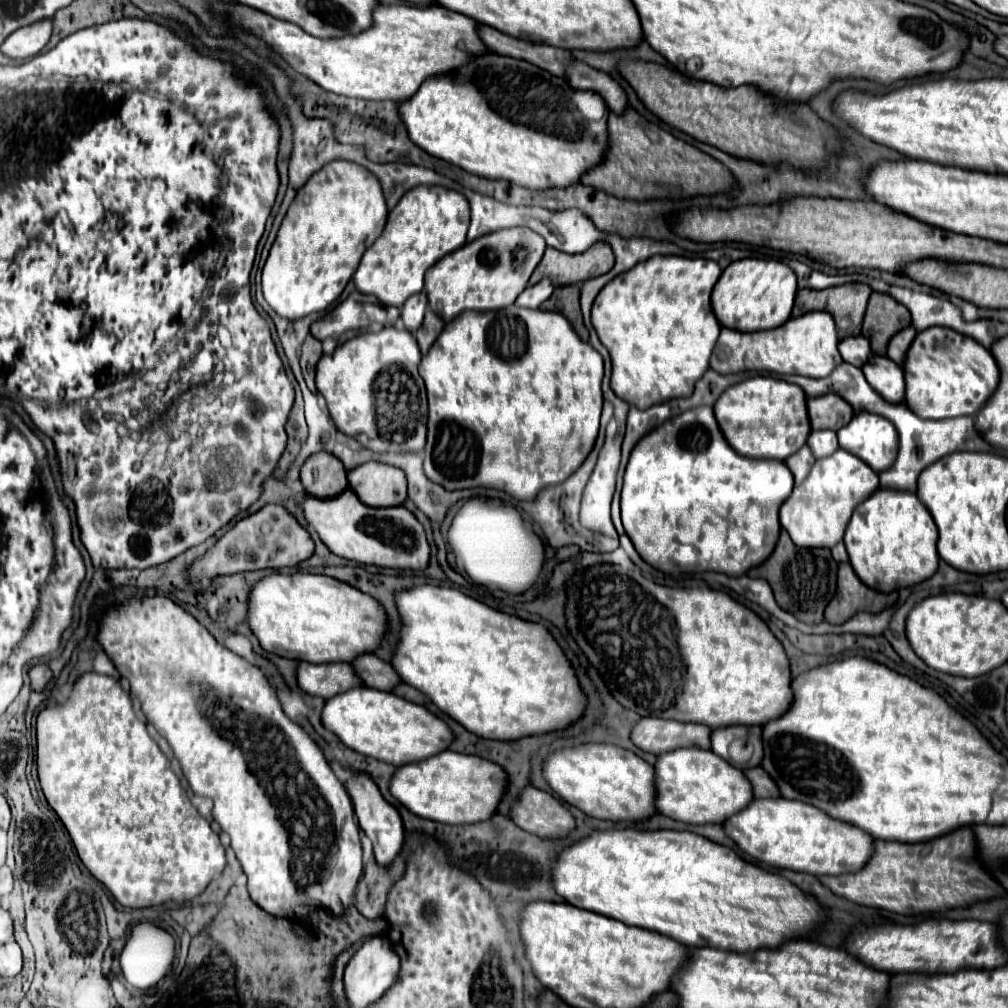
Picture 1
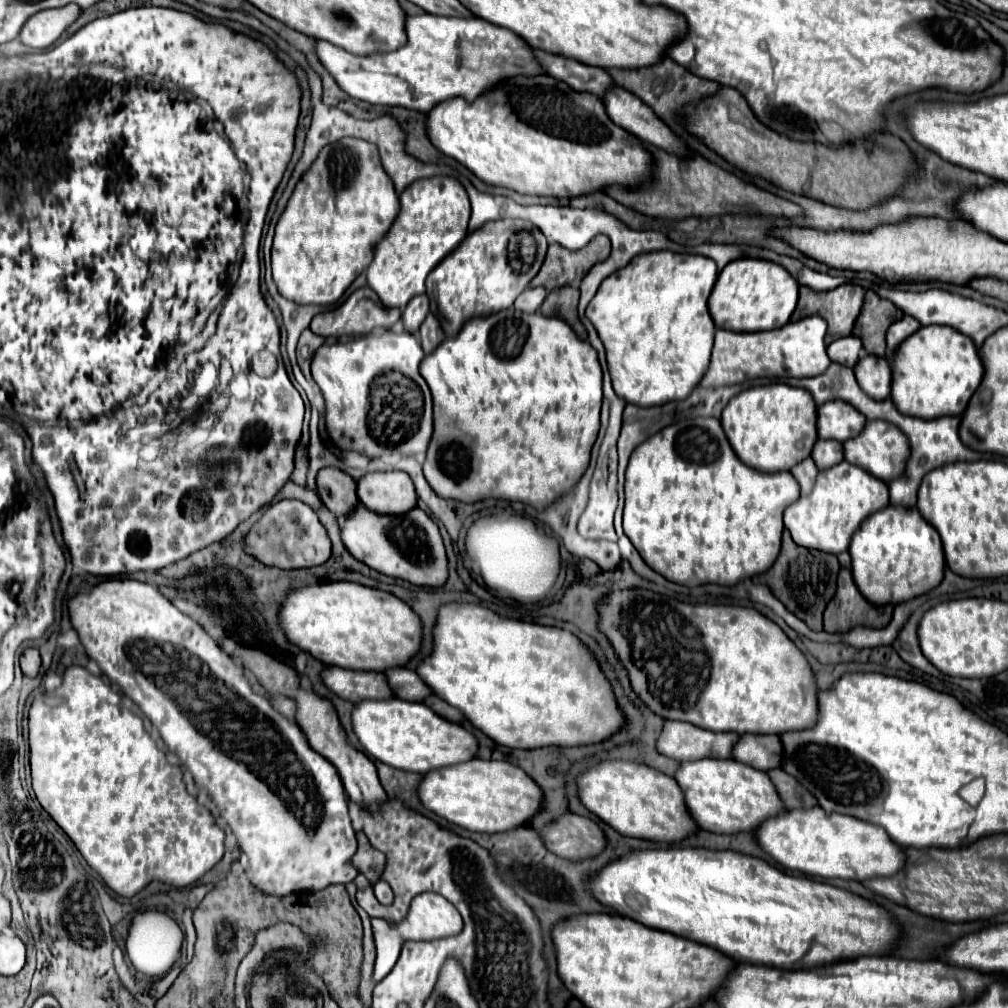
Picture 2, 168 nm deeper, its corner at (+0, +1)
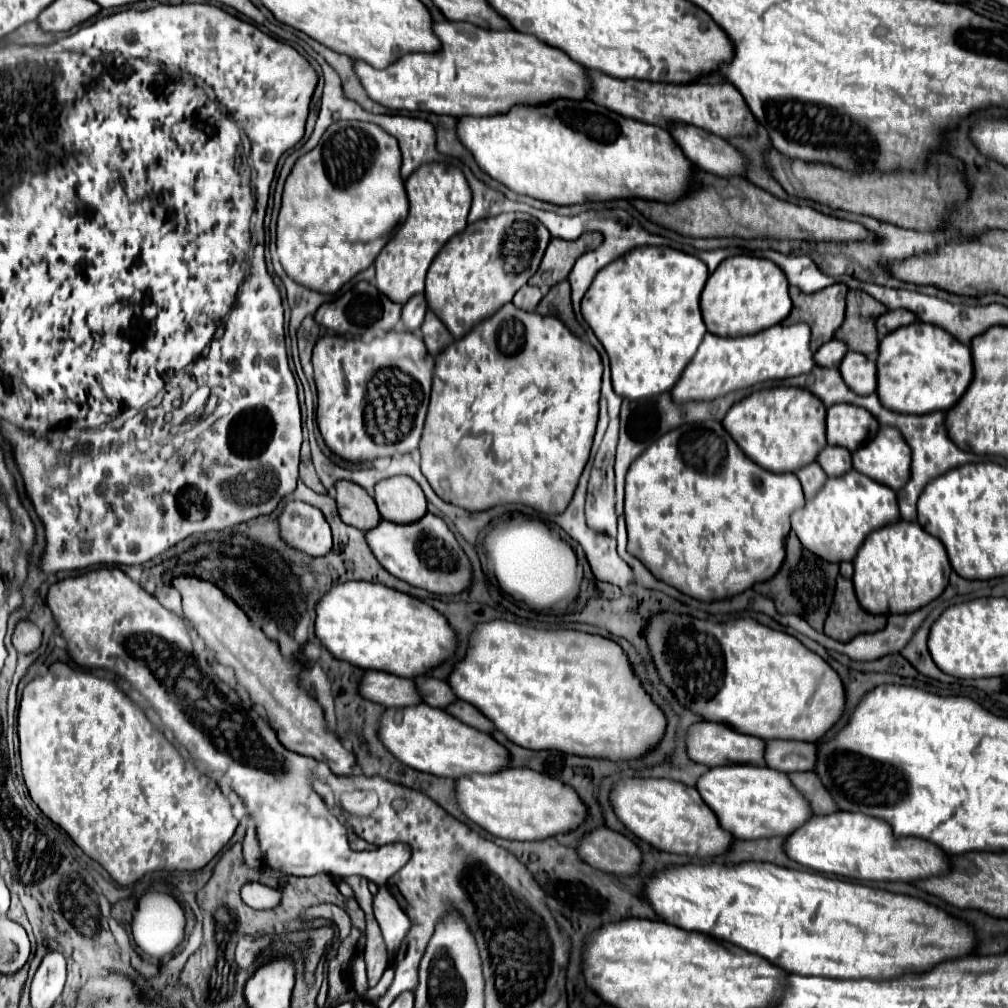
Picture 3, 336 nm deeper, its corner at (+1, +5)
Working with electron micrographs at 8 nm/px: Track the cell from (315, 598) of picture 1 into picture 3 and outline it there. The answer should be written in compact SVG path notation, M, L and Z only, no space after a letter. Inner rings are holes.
M345 581L315 605L315 635L327 651L361 669L387 671L413 679L445 661L455 649L455 631L447 619L423 601L379 583Z

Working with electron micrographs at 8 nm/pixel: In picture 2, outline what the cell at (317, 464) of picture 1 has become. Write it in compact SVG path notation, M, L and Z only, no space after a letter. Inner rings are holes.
M326 467L318 473L318 495L324 505L336 513L336 517L346 517L346 513L360 503L356 495L356 481L334 467Z

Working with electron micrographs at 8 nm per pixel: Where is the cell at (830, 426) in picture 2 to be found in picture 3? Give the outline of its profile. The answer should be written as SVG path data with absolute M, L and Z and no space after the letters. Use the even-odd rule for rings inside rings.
M837 403L827 407L827 441L849 451L865 445L877 431L877 419L863 407L851 403Z

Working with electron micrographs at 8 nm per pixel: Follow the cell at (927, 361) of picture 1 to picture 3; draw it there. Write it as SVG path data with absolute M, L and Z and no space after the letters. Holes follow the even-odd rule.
M917 321L889 333L879 345L877 357L877 397L887 409L897 413L933 413L949 411L967 391L973 379L973 357L967 345L961 345L949 331Z

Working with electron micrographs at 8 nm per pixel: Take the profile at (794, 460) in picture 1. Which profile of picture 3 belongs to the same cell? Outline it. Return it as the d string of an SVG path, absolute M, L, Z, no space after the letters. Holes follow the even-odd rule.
M813 461L805 467L801 467L797 473L795 473L803 485L803 491L805 491L805 497L813 497L813 493L817 493L817 489L821 489L821 481L825 481L825 471Z

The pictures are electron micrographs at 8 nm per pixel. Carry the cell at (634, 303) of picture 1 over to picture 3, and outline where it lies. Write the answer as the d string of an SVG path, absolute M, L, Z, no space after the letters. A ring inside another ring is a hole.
M637 247L605 265L605 269L595 277L581 301L581 313L609 355L613 389L617 395L641 399L667 393L677 385L707 333L699 307L699 297L707 277L707 265L699 257L669 247Z

